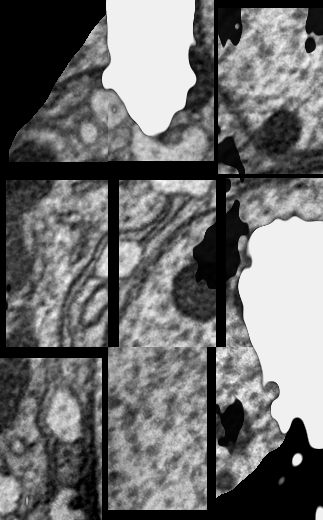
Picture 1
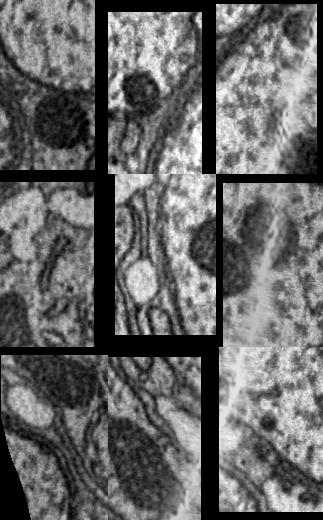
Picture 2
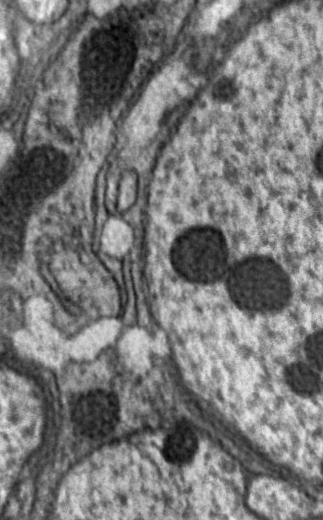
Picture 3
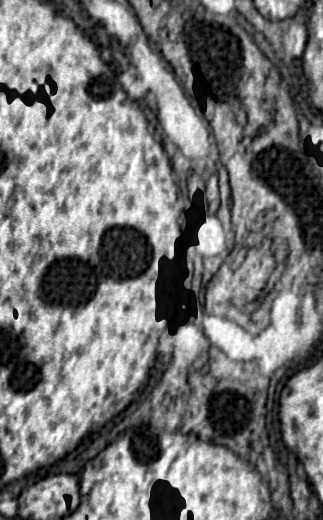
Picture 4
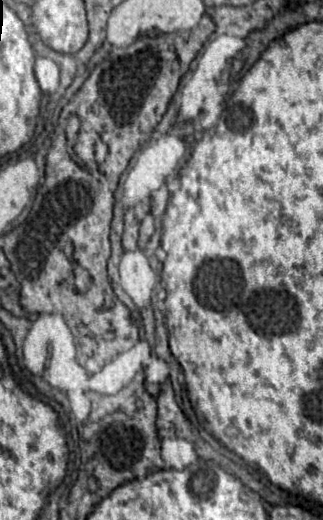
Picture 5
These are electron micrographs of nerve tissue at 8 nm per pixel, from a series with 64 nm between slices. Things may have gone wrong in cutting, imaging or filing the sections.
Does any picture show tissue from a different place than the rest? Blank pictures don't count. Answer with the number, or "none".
none

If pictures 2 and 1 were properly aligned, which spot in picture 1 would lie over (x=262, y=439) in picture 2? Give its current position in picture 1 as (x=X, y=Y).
(x=91, y=453)

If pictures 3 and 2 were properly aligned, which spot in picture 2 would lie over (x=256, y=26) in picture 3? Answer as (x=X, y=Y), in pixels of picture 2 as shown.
(x=312, y=479)

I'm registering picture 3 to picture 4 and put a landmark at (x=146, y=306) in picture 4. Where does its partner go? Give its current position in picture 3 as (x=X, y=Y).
(x=179, y=307)

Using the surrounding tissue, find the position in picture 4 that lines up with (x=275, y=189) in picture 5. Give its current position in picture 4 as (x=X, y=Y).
(x=66, y=157)

